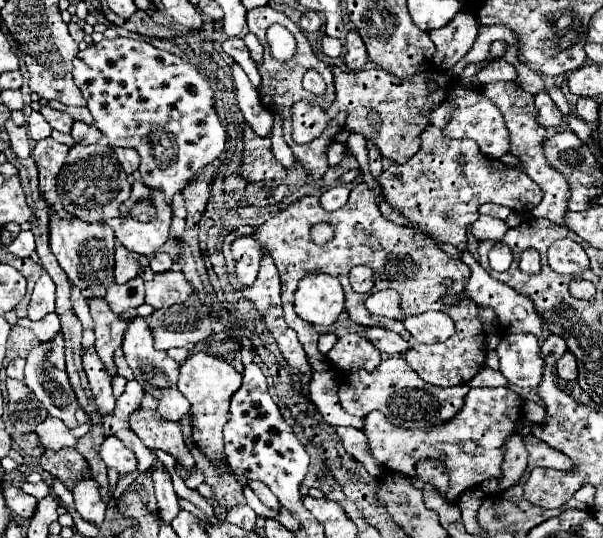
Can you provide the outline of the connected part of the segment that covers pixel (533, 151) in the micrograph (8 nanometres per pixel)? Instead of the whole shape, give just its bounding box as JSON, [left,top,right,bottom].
[482,81,570,227]

